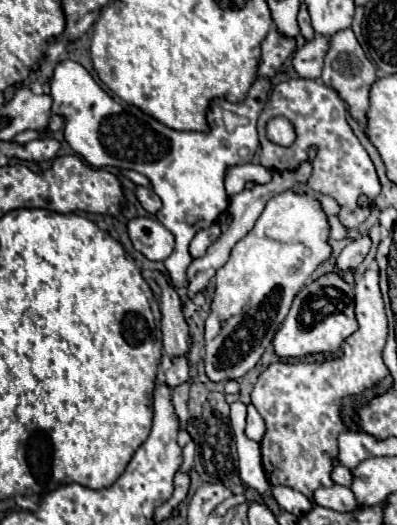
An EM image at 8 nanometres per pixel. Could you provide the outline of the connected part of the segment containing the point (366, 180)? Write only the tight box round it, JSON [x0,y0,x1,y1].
[257,79,381,229]

